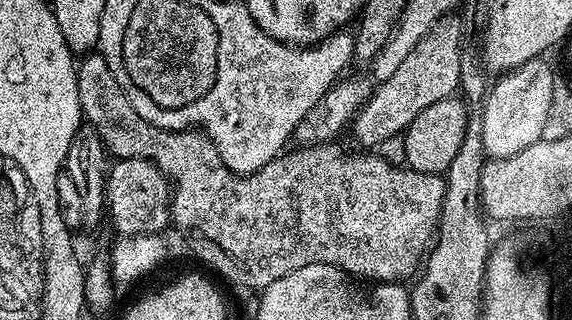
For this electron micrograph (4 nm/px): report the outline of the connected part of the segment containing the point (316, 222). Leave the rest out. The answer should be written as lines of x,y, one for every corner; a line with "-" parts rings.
91,52
77,63
78,75
76,76
76,88
80,92
80,108
82,109
83,119
92,127
100,136
100,140
106,145
107,151
115,159
124,158
146,158
153,162
168,177
172,183
172,197
168,209
169,217
172,219
173,229
182,230
193,252
202,262
207,262
212,269
218,274
223,274
230,282
235,282
238,286
247,286
246,290
250,292
261,292
267,286
272,285
280,276
288,276
288,272
296,272
296,268
308,268
308,264
328,264
338,270
342,270
347,276
353,276
355,279
371,278
371,283
381,284
384,282
405,283
405,278
413,279
419,273
423,265
424,258
410,242
418,238
418,233
423,230
424,233
433,235
438,228
438,218
442,214
442,201
446,195
446,179
441,174
425,174
416,172
407,168
405,165
393,166
390,162
385,162
378,155
378,152
358,152
362,154
345,154
338,147
337,141
319,142
317,144
308,144
303,148
298,148
295,154
289,152
274,158
264,168
260,168
254,174
234,174
226,165
222,163
220,152
216,144
201,129
191,128
189,130
165,130
159,126
148,124
136,108
132,108
132,100
120,88
116,76
112,76
112,68
104,60
100,52

